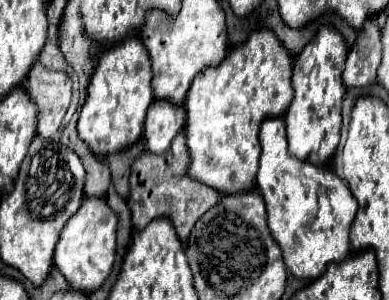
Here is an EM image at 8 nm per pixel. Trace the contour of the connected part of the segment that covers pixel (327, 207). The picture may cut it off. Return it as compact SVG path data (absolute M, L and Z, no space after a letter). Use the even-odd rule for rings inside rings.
M266 117L262 121L260 147L262 147L262 155L260 155L258 175L256 175L256 187L266 201L268 229L284 251L286 267L296 277L316 279L326 271L328 265L340 263L348 257L348 253L350 253L348 231L350 231L352 219L356 215L356 199L352 197L346 181L342 181L330 165L312 165L310 161L300 161L288 153L284 117Z

